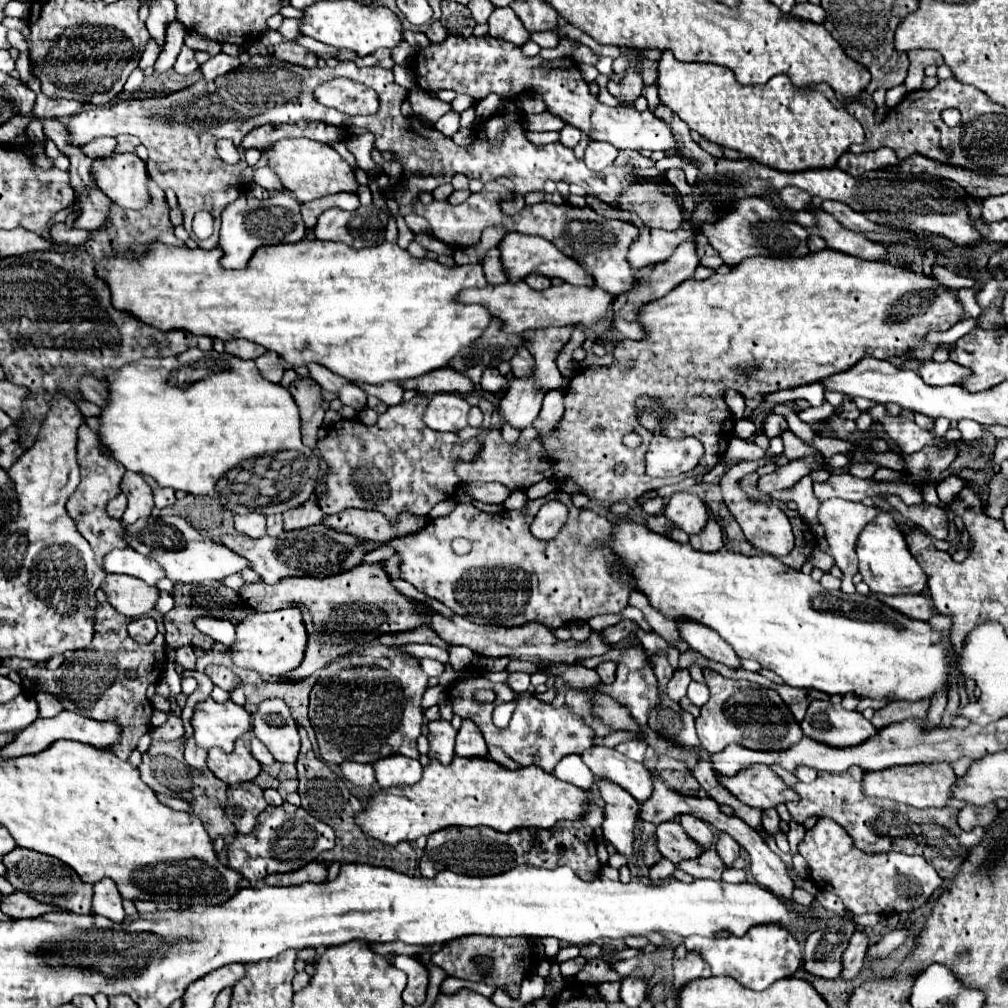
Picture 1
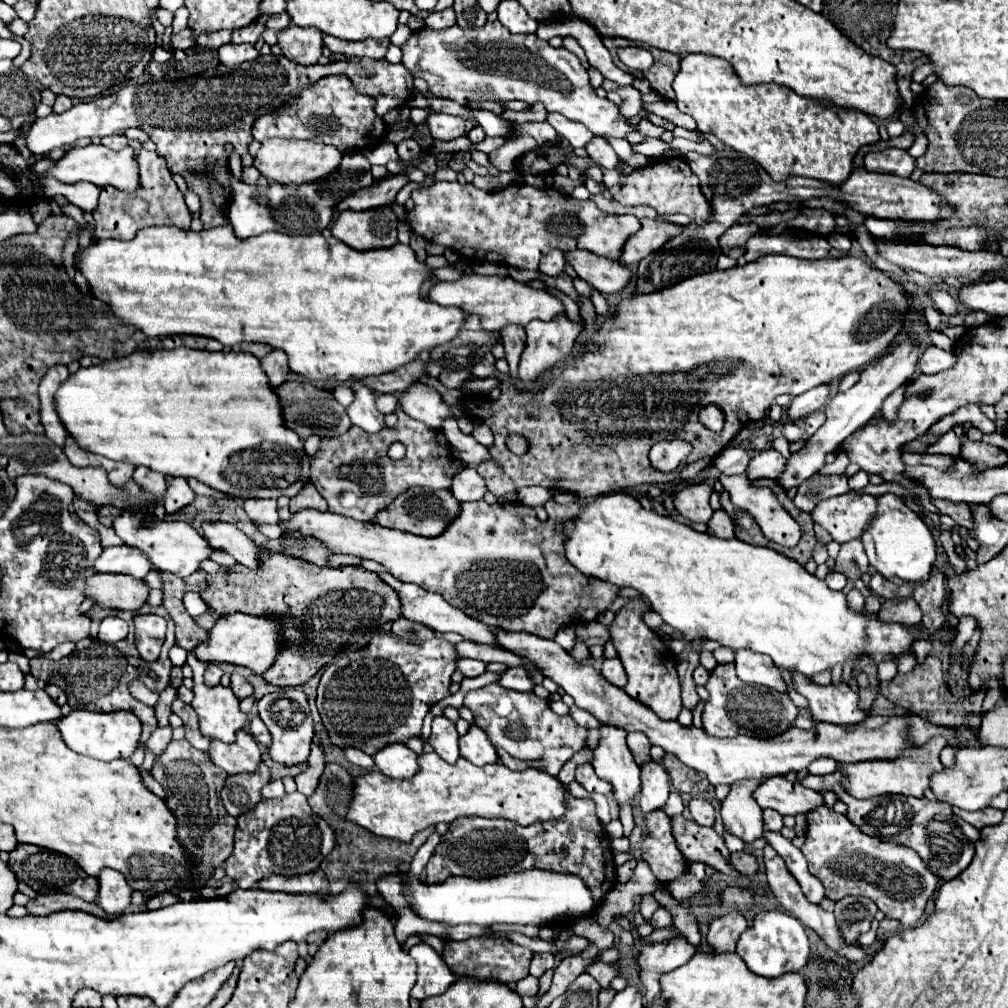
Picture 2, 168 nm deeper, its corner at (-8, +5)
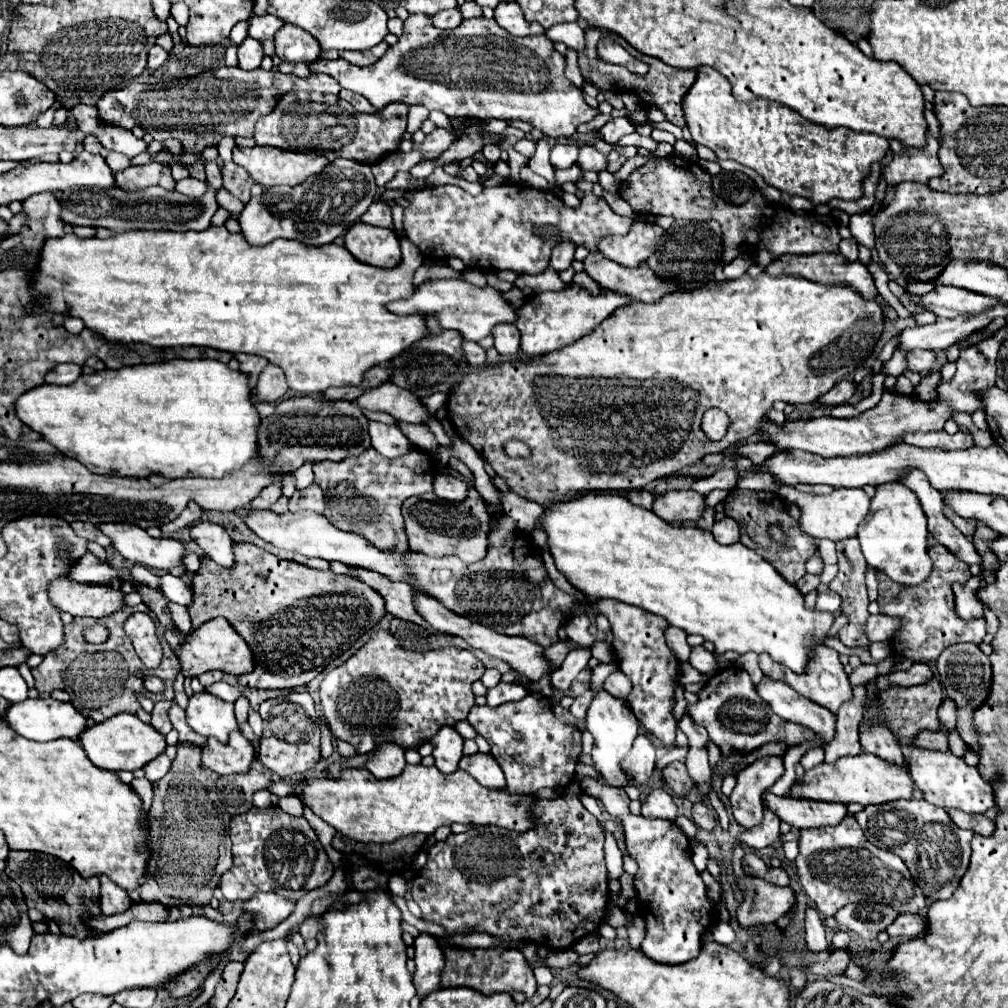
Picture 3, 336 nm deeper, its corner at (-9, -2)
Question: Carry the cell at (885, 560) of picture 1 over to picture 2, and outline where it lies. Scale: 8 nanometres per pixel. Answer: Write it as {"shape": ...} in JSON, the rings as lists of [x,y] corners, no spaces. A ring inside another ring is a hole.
{"shape":[[[884,493],[878,499],[878,509],[874,519],[862,531],[864,551],[870,559],[870,565],[892,583],[922,583],[930,577],[932,563],[936,559],[936,541],[928,525],[906,507],[902,497],[894,493]]]}

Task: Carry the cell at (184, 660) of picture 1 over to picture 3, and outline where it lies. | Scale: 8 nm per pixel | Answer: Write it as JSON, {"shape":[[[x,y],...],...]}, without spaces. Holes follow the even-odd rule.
{"shape":[[[209,692],[194,693],[187,706],[187,724],[205,738],[217,738],[227,744],[229,734],[237,728],[233,704]]]}

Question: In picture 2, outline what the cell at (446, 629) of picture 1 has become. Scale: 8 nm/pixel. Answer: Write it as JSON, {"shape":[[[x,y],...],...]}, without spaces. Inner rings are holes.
{"shape":[[[382,571],[378,573],[378,577],[388,583],[400,597],[400,603],[402,603],[402,617],[410,619],[410,621],[416,621],[416,623],[422,623],[422,625],[428,625],[432,631],[436,633],[460,633],[464,639],[470,639],[470,641],[476,641],[476,643],[488,643],[488,645],[494,645],[494,633],[492,633],[492,627],[488,625],[482,625],[480,621],[474,621],[470,617],[466,617],[460,609],[454,609],[452,605],[446,605],[446,601],[442,601],[442,597],[422,589],[420,585],[414,585],[414,583],[402,583],[398,579],[394,579],[390,573]]]}

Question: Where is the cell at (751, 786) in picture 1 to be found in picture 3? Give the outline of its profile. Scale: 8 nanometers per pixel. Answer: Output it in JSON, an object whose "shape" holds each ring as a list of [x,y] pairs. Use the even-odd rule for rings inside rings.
{"shape":[[[763,792],[763,806],[771,810],[779,820],[803,828],[821,828],[827,824],[839,824],[845,818],[847,808],[845,804],[821,802],[821,800],[799,800],[791,796],[775,796],[771,792]]]}

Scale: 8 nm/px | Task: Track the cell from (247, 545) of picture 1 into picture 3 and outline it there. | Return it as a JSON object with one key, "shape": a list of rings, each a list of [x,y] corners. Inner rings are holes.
{"shape":[[[199,522],[191,526],[191,538],[205,550],[205,554],[217,564],[231,568],[235,564],[233,546],[235,542],[227,534],[227,530],[213,522]]]}

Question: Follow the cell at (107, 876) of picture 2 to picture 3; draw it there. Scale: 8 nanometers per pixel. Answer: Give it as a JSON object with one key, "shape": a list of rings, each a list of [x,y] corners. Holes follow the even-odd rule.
{"shape":[[[101,874],[101,912],[111,916],[111,914],[119,914],[125,912],[133,902],[127,894],[127,890],[123,890],[119,884],[111,882],[109,876]]]}

